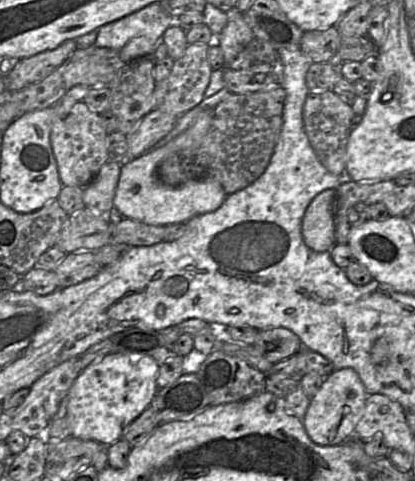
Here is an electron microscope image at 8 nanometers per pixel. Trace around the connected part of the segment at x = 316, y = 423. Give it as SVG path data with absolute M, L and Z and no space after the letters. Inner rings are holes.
M341 368L330 373L318 392L310 398L309 407L302 419L311 440L319 445L332 446L351 439L365 410L367 396L365 386L353 368Z

